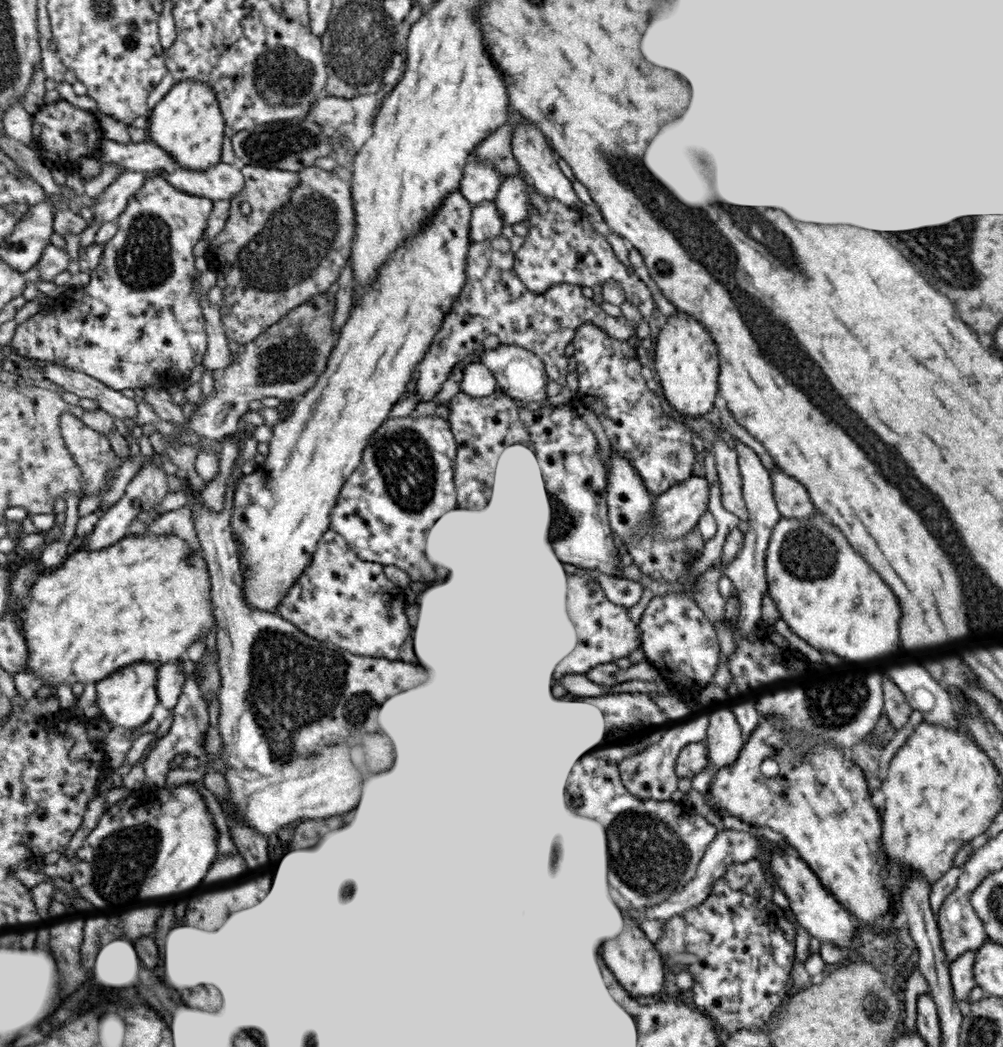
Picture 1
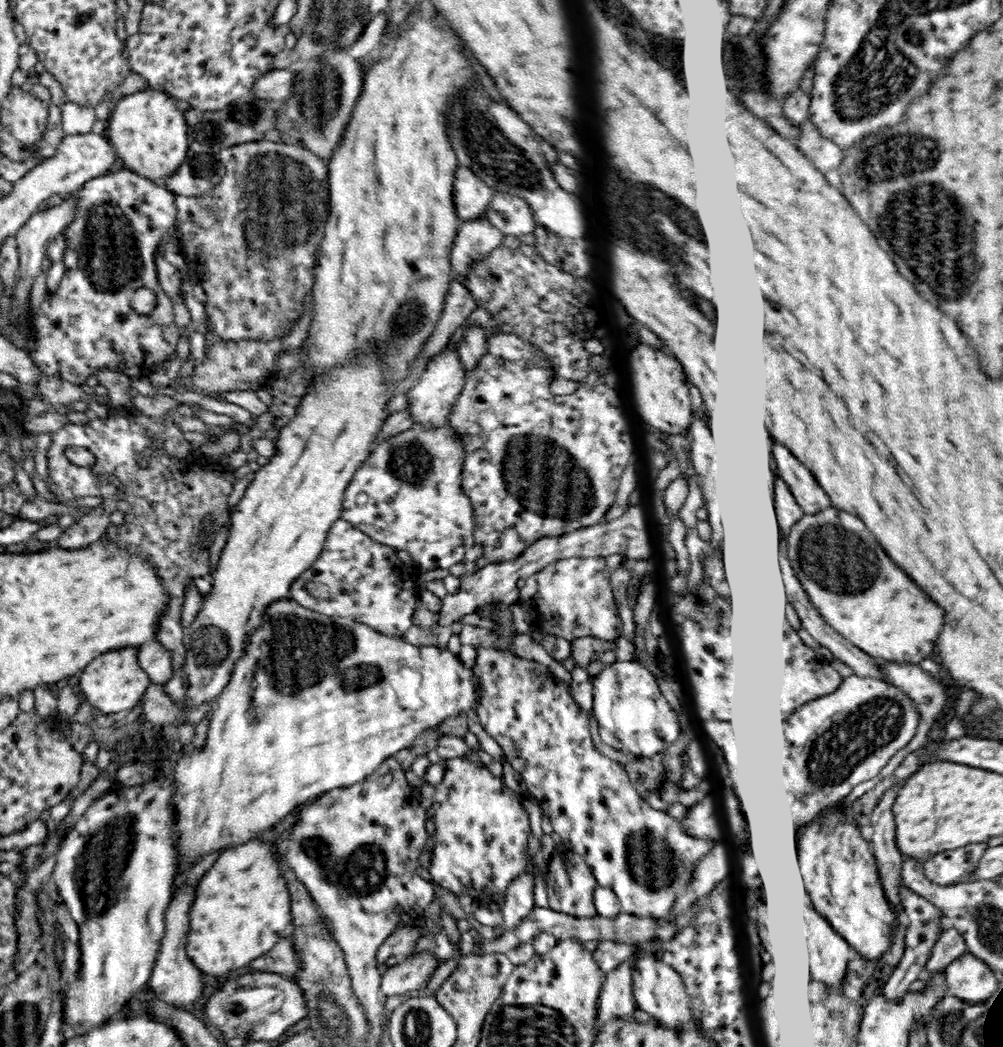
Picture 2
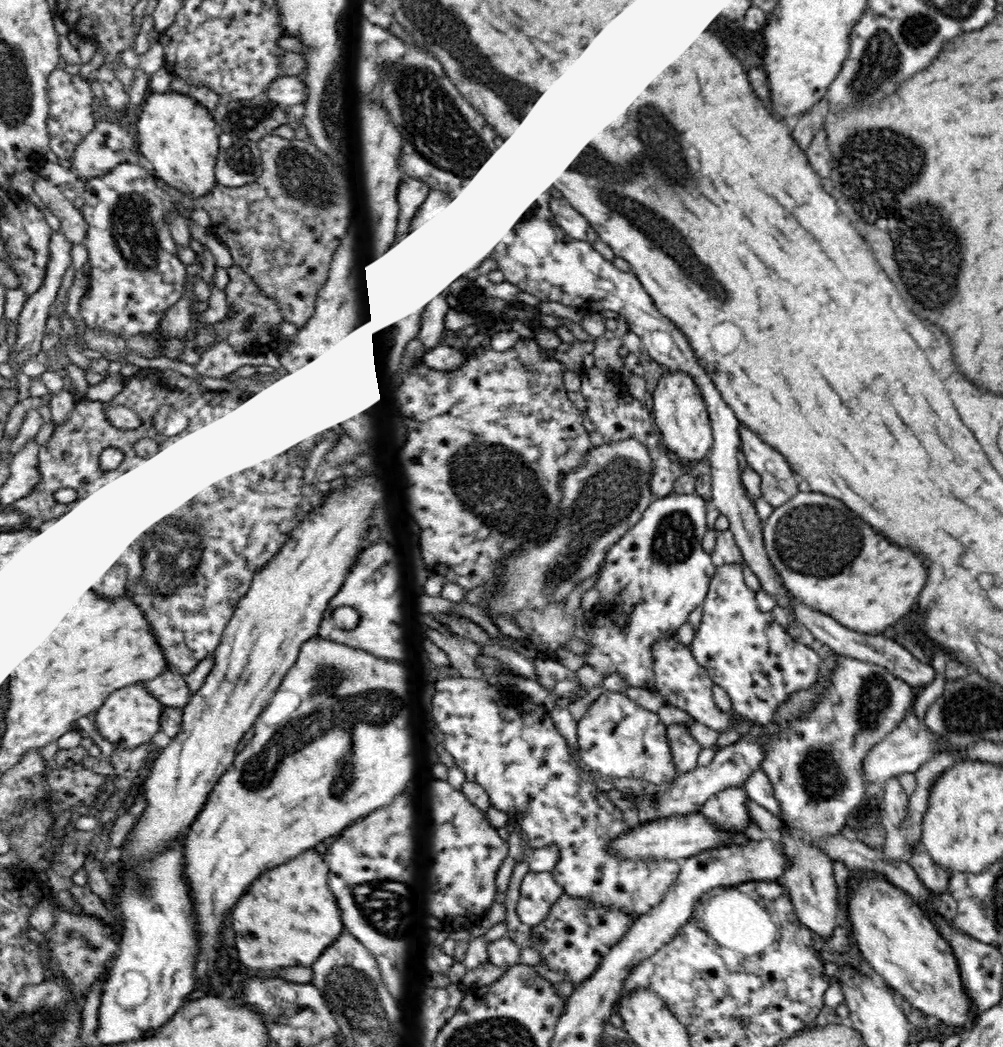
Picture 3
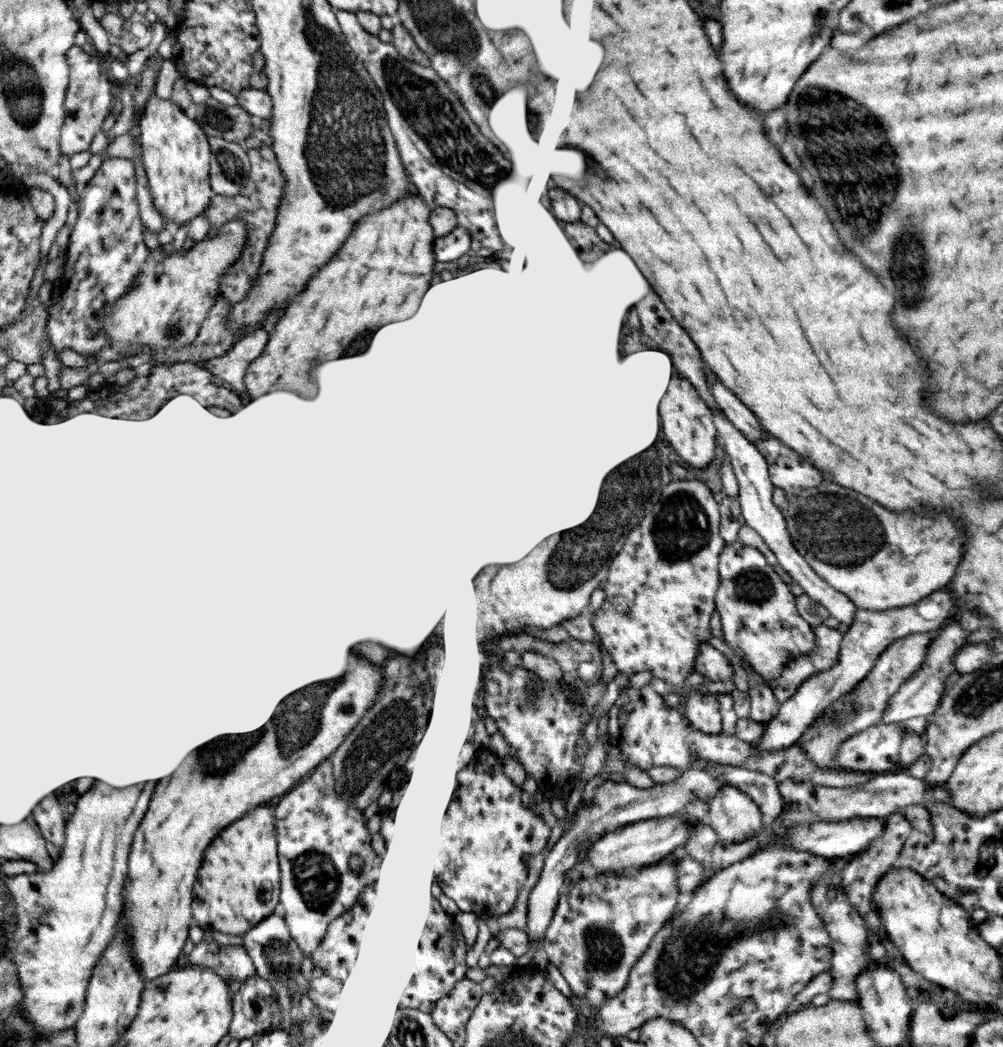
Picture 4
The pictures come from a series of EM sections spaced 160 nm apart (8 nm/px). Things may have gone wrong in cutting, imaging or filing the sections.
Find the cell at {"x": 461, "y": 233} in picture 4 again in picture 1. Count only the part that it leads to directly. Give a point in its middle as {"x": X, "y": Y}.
{"x": 510, "y": 203}

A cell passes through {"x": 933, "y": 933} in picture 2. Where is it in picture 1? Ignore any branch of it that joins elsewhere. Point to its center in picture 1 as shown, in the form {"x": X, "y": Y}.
{"x": 927, "y": 1022}

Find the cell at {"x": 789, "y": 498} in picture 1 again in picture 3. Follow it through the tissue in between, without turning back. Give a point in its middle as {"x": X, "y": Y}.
{"x": 778, "y": 485}

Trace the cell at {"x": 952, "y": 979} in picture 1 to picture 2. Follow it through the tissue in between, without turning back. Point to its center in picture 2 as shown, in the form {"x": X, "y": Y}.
{"x": 949, "y": 947}

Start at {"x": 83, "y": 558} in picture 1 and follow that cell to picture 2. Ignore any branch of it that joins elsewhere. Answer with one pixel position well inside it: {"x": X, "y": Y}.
{"x": 18, "y": 618}

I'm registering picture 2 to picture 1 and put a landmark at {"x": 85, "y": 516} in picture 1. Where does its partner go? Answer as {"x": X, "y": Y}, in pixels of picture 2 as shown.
{"x": 74, "y": 507}

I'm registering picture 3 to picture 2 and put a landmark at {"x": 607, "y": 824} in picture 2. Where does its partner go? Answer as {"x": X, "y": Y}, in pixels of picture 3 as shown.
{"x": 586, "y": 841}

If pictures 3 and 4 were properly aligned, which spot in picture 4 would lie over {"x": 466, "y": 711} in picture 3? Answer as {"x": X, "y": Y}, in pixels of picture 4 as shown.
{"x": 508, "y": 688}

